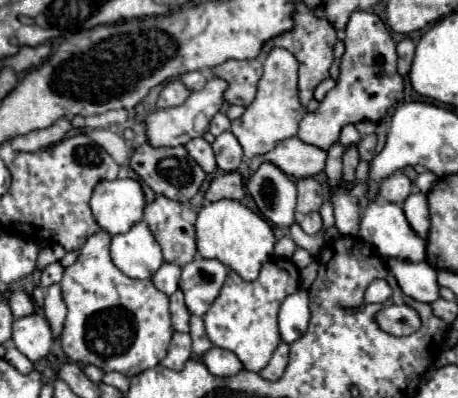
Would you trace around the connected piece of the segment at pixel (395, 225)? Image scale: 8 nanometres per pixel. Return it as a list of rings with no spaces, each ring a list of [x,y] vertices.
[[[370,202],[364,210],[362,210],[362,218],[360,218],[360,238],[372,246],[382,258],[400,258],[400,260],[408,260],[408,262],[424,262],[424,248],[426,242],[416,236],[416,232],[412,232],[404,210],[398,204],[392,202]]]

